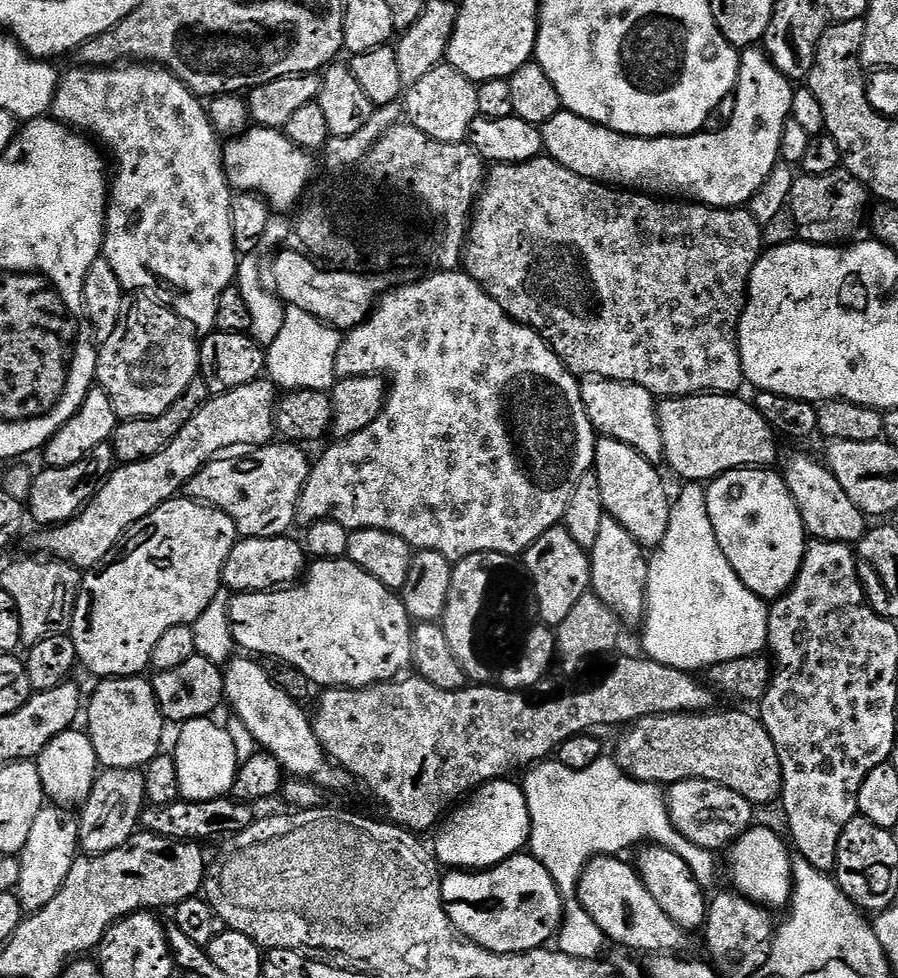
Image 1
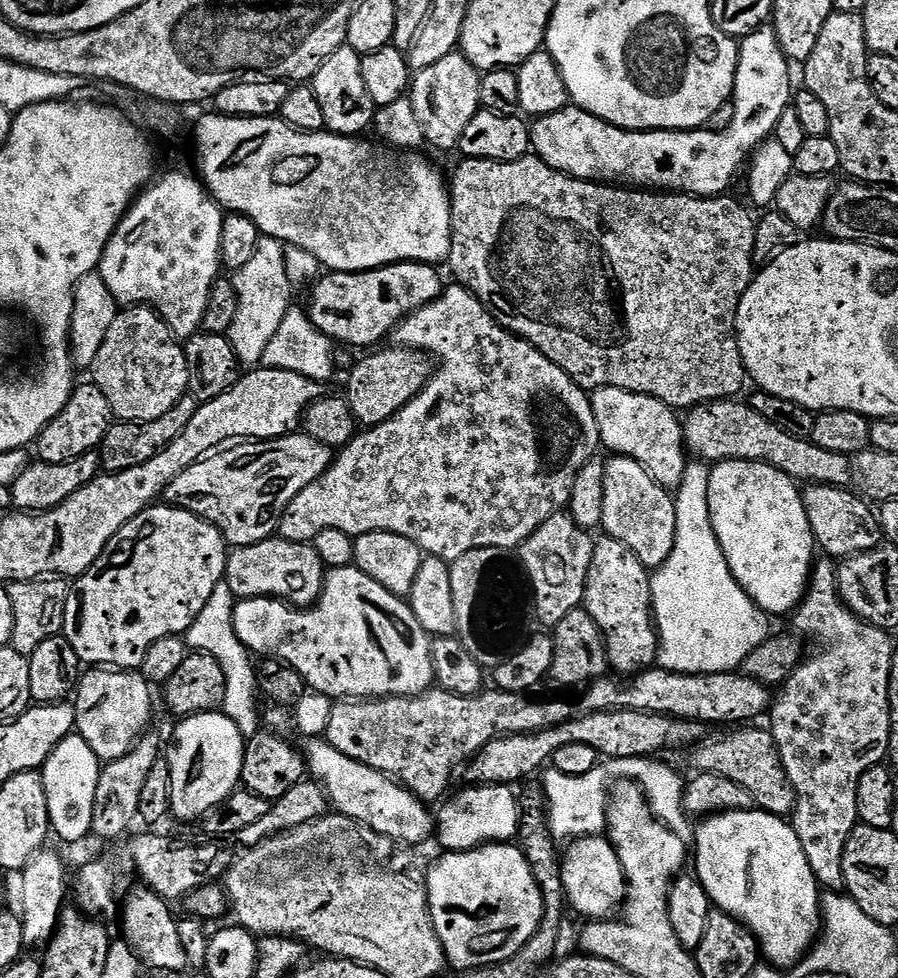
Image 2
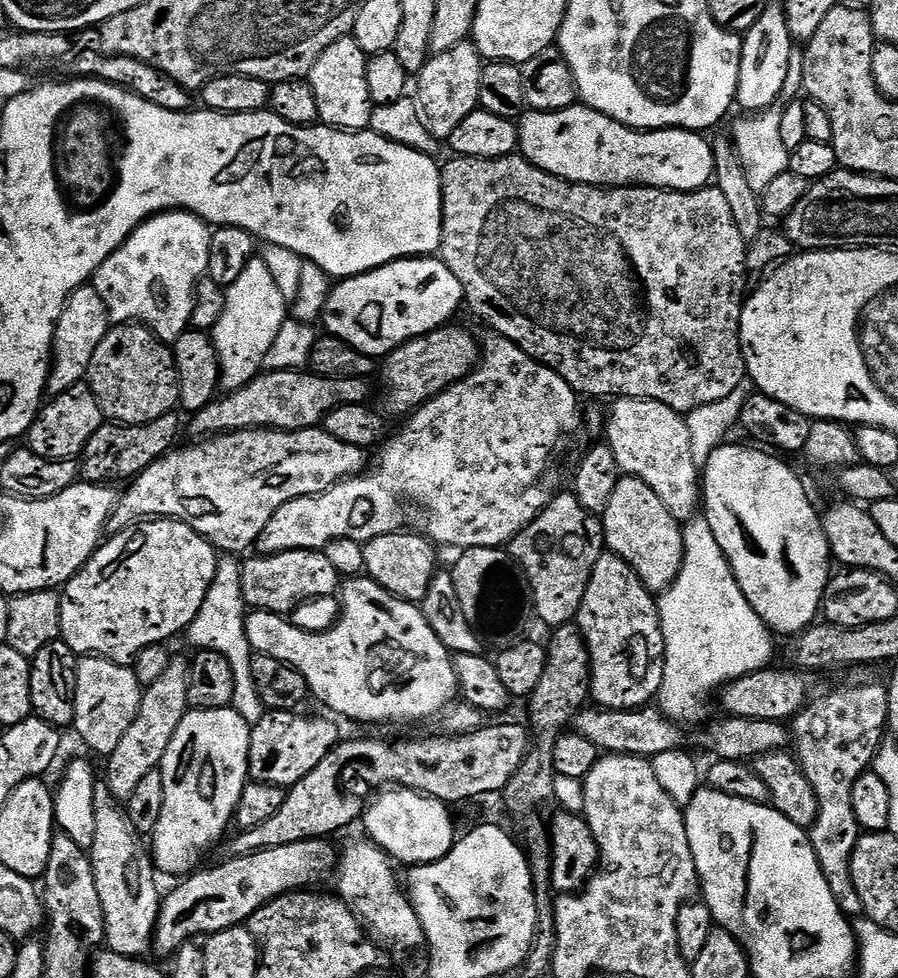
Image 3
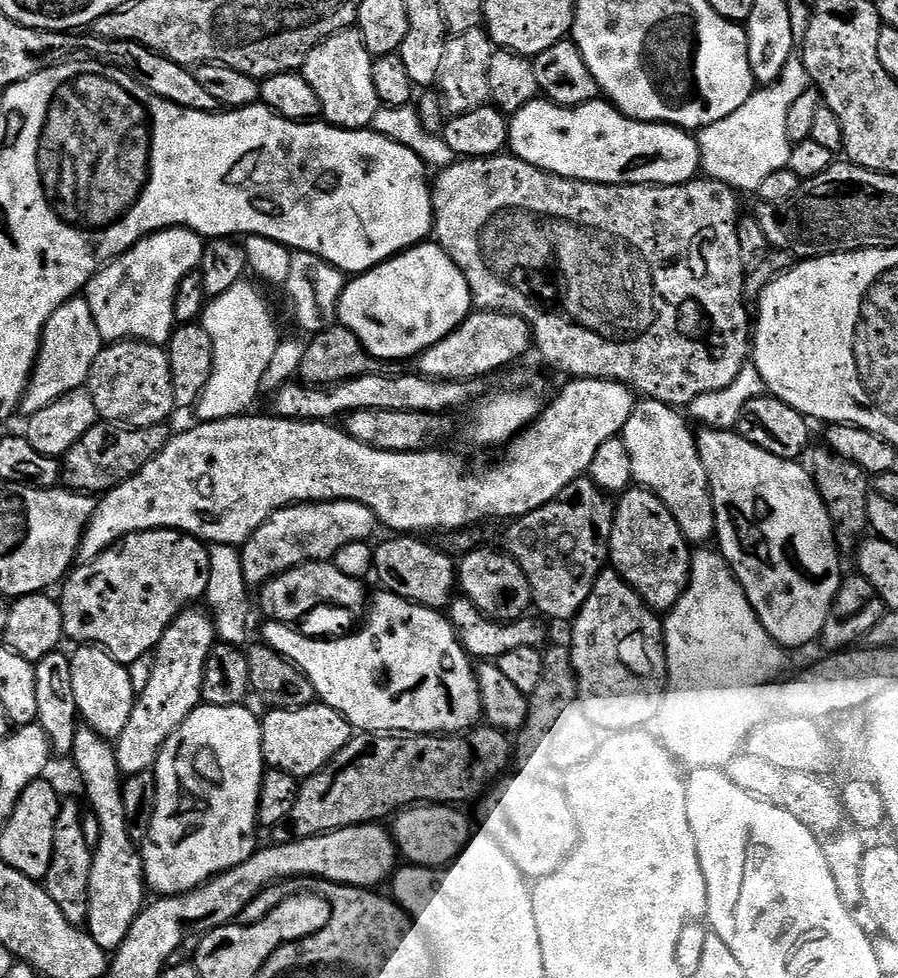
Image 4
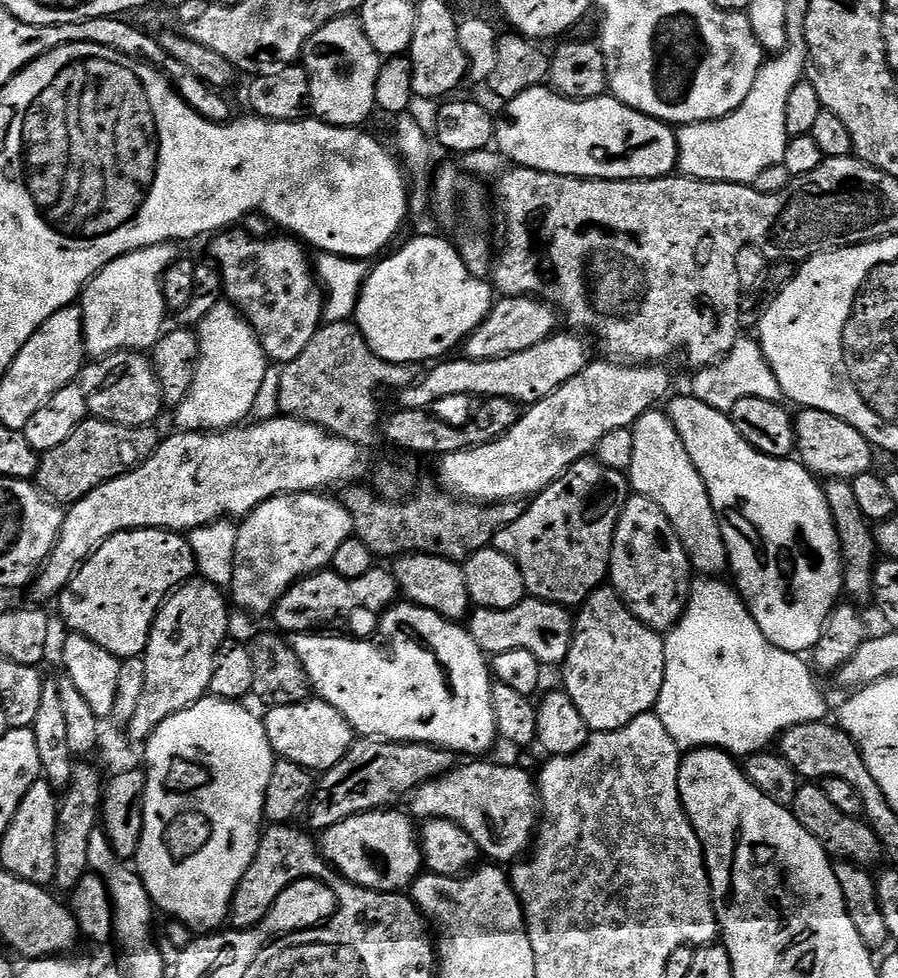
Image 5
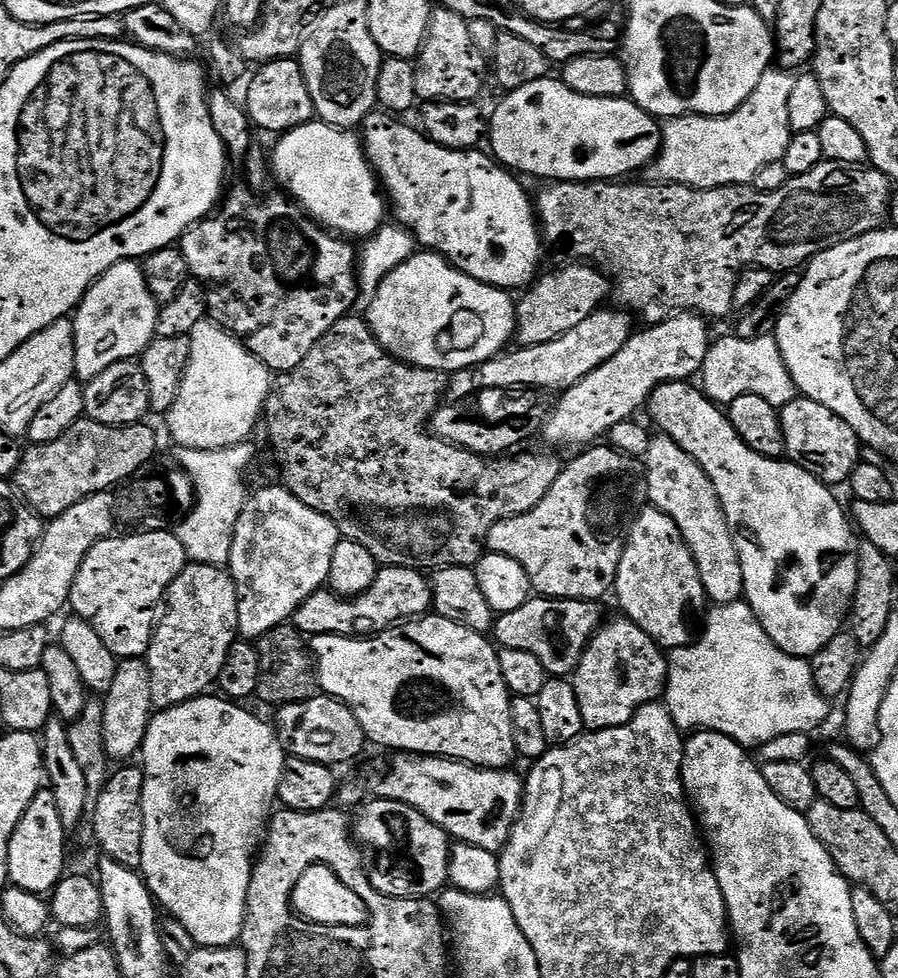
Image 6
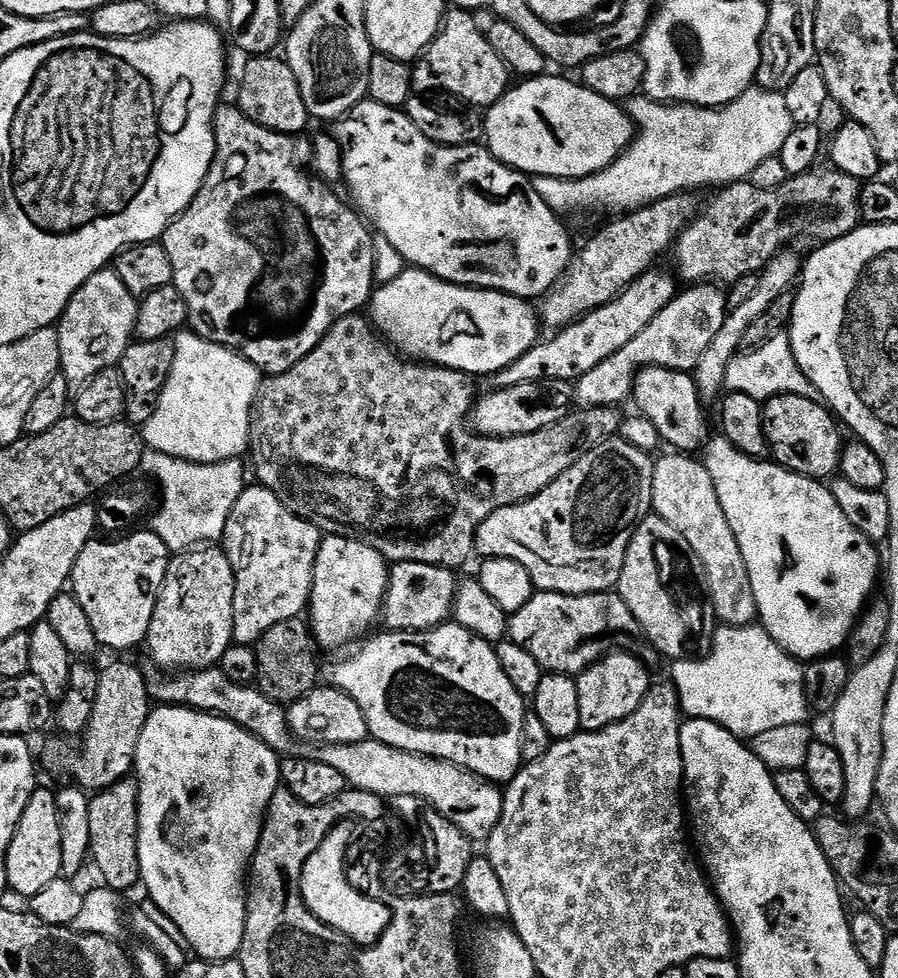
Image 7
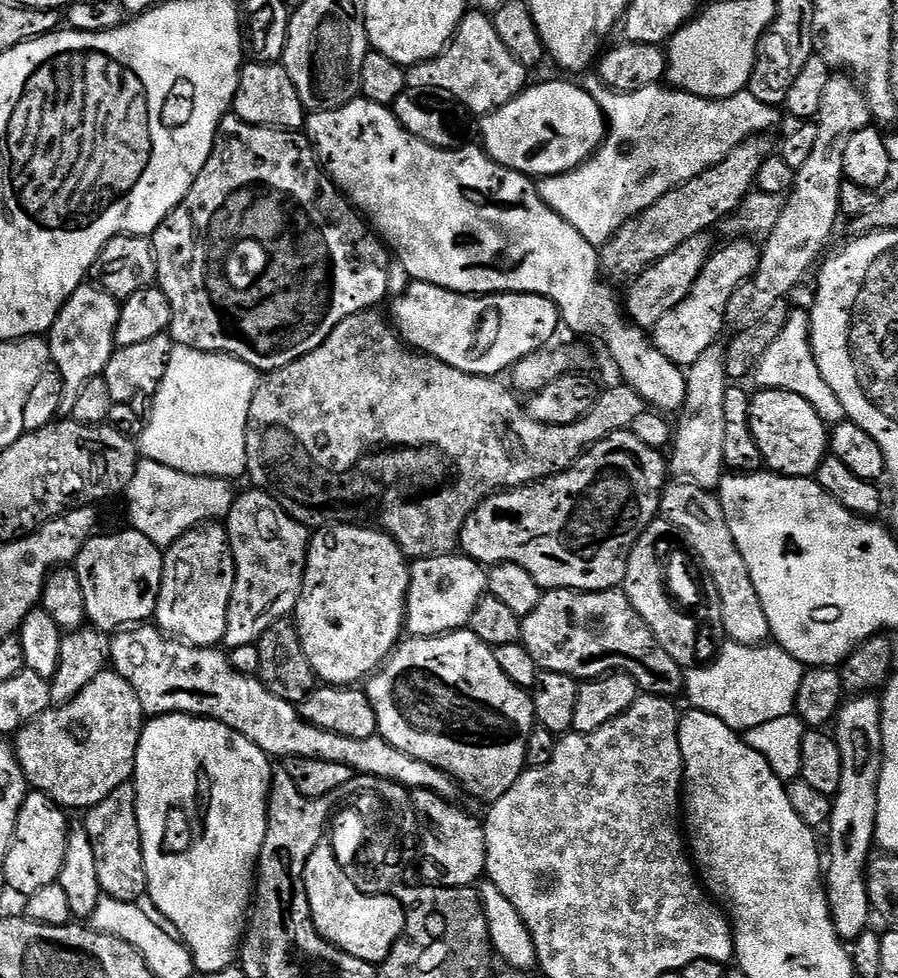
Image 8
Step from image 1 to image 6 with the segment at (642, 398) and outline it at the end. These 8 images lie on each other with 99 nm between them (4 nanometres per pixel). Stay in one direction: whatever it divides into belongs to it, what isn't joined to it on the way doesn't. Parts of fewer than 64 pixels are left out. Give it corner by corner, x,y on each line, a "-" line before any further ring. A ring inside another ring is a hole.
653,435
642,457
642,484
648,487
647,503
666,514
674,526
678,526
680,537
698,566
705,597
713,605
737,603
744,595
738,550
734,546
718,494
698,462
669,436

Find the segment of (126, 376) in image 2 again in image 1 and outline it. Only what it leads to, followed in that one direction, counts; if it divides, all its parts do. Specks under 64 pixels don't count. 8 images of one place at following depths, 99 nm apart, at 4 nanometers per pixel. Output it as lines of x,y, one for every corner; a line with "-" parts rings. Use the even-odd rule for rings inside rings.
148,296
129,299
113,334
99,345
95,383
106,390
121,421
161,416
198,379
200,345
192,341
185,321
172,312

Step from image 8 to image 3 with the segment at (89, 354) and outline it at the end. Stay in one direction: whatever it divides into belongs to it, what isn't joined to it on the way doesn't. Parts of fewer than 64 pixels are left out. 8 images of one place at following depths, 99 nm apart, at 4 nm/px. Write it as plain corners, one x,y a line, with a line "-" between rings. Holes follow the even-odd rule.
160,212
144,224
139,224
126,238
126,242
92,277
91,287
98,290
98,298
106,304
109,321
113,325
142,324
153,332
166,345
175,345
183,332
189,331
194,310
194,294
198,282
206,275
210,262
210,238
213,229
192,212

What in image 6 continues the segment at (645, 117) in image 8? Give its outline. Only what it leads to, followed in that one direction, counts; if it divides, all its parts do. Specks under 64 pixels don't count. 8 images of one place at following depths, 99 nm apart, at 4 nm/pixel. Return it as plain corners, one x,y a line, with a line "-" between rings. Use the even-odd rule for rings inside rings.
769,70
762,74
758,86
742,106
738,106
729,116
674,116
665,119
660,133
660,153
651,165
657,181
666,184
685,184
687,188
727,188
729,186
751,185
754,174
770,162
783,160
786,146
794,135
790,126
790,114
786,102
790,102
790,86
794,76
788,70

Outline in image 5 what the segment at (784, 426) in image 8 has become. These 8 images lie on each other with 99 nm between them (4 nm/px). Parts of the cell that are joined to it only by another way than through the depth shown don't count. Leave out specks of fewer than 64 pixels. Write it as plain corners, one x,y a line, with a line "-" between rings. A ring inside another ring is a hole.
813,408
797,411
794,419
799,463
803,464
813,476
851,482
855,476
873,471
874,445
862,433
854,430
854,426
850,426
850,422
846,422
834,414
826,414
822,410

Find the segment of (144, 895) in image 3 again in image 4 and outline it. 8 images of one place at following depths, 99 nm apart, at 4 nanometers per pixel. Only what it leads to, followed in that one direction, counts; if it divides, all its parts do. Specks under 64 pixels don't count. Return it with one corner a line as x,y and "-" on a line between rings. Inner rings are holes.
80,726
74,734
74,750
70,760
76,763
76,772
88,795
87,807
91,815
96,816
101,831
100,843
94,848
90,866
86,930
94,942
102,946
104,952
112,954
122,946
126,934
130,934
130,928
134,926
134,918
138,918
144,909
144,858
137,841
130,838
130,830
126,826
126,806
122,803
122,773
115,747
102,734
90,727

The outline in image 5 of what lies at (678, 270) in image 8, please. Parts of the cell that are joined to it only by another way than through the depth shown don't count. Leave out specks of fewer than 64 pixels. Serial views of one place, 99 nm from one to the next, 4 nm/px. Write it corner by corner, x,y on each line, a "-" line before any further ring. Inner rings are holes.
553,334
548,339
538,342
538,346
530,346
530,350
522,350
518,354
510,354
493,360
470,360
444,358
433,363
429,372
425,371
416,383
399,393
399,407
404,410
413,408
431,409
434,402
451,396
467,396
469,398
506,398
516,401
520,406
531,406
542,398
549,396
558,386
570,382
580,371
588,367
590,357
584,349
579,335
560,336

